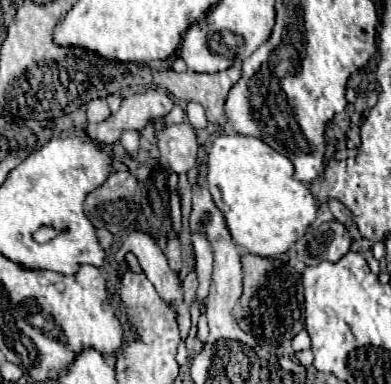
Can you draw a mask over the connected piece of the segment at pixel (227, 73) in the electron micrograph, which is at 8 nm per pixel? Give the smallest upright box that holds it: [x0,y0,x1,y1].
[163,65,241,125]

